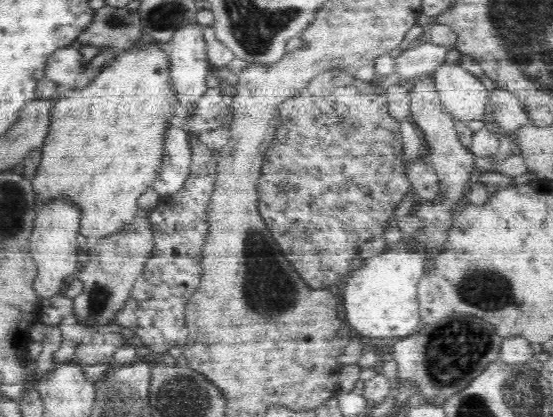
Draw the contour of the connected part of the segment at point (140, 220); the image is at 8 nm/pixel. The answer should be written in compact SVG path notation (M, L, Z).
M139 208L136 217L120 231L112 235L94 239L89 244L89 261L75 276L82 282L84 291L73 299L73 315L85 327L104 327L114 322L118 311L124 309L133 284L143 270L146 260L156 253L153 229L148 211Z

